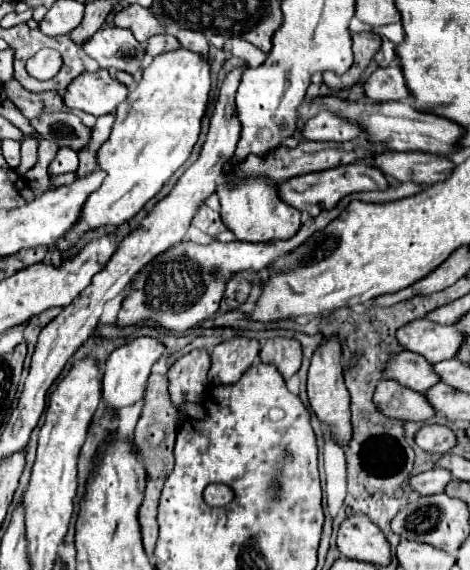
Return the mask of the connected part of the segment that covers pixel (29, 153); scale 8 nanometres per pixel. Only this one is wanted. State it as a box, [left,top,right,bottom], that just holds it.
[19,139,37,173]

